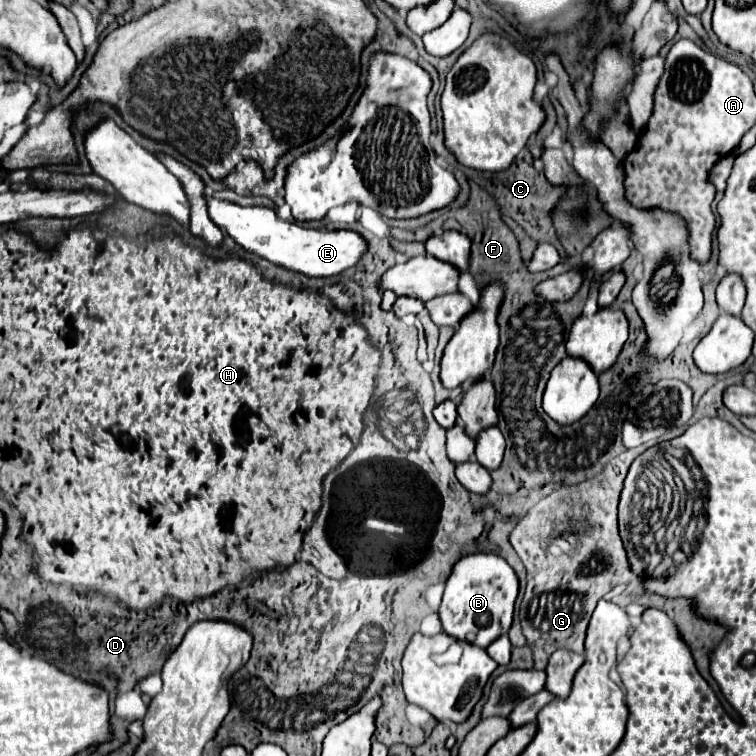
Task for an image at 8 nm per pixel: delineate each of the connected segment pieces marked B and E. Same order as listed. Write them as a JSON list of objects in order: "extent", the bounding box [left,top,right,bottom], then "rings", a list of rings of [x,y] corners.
[{"extent":[438,553,518,649],"rings":[[[474,553],[462,557],[446,581],[442,605],[438,609],[444,633],[486,649],[500,635],[510,631],[514,603],[518,597],[518,577],[512,567],[492,553]]]},{"extent":[206,195,368,277],"rings":[[[206,195],[206,201],[208,201],[210,219],[246,251],[256,253],[276,265],[282,265],[284,269],[304,273],[308,277],[340,275],[348,267],[354,267],[364,257],[364,251],[368,251],[366,237],[350,229],[322,231],[322,229],[302,227],[298,223],[282,223],[276,219],[272,207],[264,207],[264,205],[240,207],[228,201],[218,201],[210,195]]]}]

